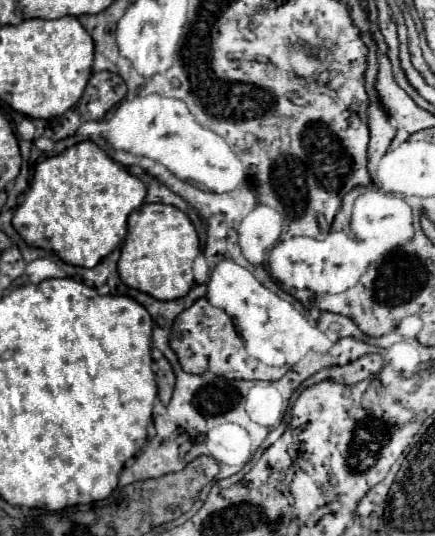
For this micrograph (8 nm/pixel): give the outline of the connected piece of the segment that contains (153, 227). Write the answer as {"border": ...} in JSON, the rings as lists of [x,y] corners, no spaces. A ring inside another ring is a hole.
{"border":[[[145,203],[129,215],[129,233],[125,237],[121,257],[119,257],[119,267],[117,267],[119,277],[127,287],[143,291],[159,301],[179,299],[179,297],[185,297],[189,289],[195,285],[191,267],[197,253],[199,253],[199,235],[195,231],[195,225],[187,217],[187,213],[165,203]]]}

